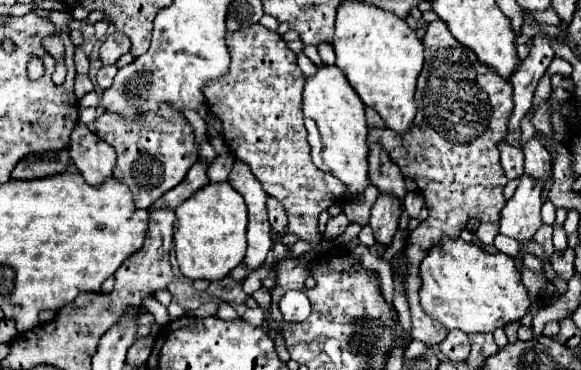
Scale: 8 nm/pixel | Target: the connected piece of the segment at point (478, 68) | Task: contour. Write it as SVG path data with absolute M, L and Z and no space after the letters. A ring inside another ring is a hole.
M430 22L422 42L426 62L416 88L418 114L414 126L406 134L390 128L368 128L368 142L382 146L402 174L416 180L430 208L428 218L410 232L410 250L406 250L406 258L410 258L410 286L406 298L412 312L412 338L434 346L448 332L420 308L418 262L426 248L430 250L430 244L438 242L444 234L458 236L472 216L480 220L488 218L492 224L498 222L498 214L506 204L504 186L508 182L500 164L498 142L506 138L506 122L514 104L510 82L504 82L488 66L482 66L476 54L450 34L446 22Z

